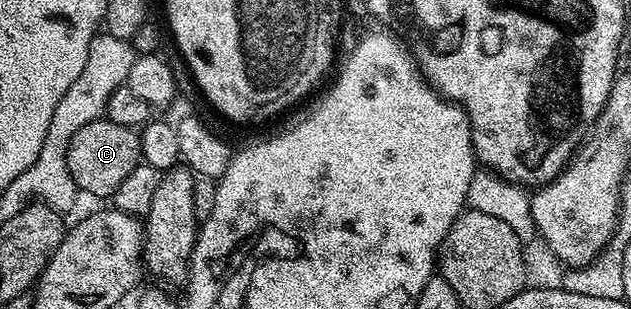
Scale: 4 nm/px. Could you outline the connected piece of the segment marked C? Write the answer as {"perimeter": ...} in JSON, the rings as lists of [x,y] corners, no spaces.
{"perimeter":[[[106,117],[96,119],[90,125],[83,125],[74,134],[66,153],[66,161],[79,190],[89,191],[101,200],[107,200],[141,163],[140,136],[133,128],[114,125]]]}

